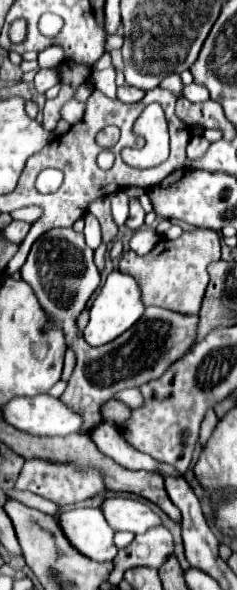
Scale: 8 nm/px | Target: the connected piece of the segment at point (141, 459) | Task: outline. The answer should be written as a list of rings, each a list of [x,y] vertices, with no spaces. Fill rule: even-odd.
[[[102,423],[94,435],[92,435],[96,447],[106,453],[108,457],[112,457],[118,465],[128,467],[128,469],[146,469],[146,471],[166,471],[166,473],[176,473],[178,471],[174,467],[168,467],[166,463],[160,463],[156,459],[152,459],[146,453],[136,451],[134,447],[130,447],[118,433],[116,427],[112,427],[110,423]]]

